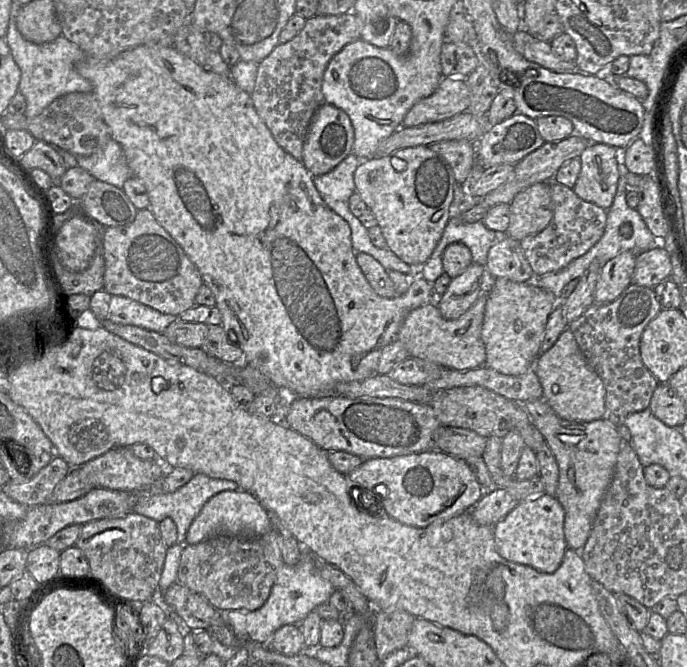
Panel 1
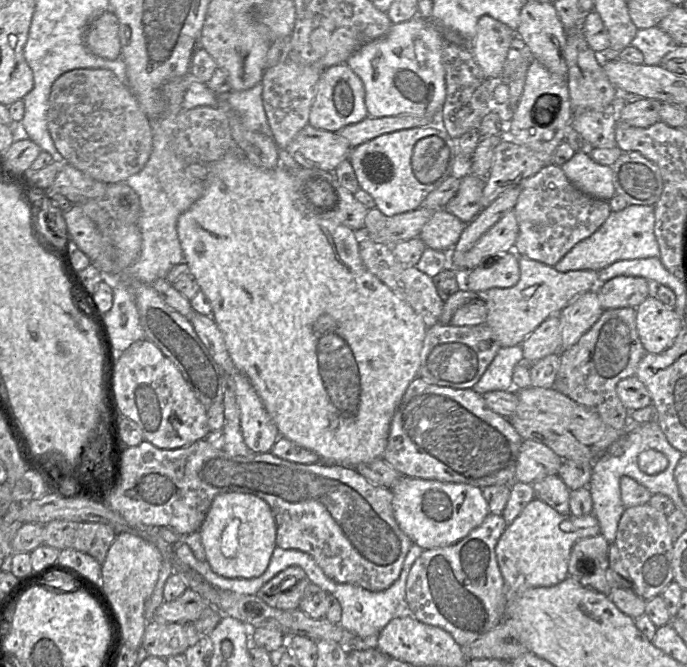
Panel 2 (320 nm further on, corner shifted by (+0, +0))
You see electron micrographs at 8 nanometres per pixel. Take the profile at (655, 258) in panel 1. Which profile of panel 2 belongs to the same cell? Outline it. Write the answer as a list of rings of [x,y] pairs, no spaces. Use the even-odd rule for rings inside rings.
[[[616,276],[594,290],[603,310],[637,308],[648,296],[656,297],[655,285],[639,276]]]

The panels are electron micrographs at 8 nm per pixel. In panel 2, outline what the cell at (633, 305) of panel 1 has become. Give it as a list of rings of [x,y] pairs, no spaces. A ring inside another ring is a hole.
[[[636,308],[604,310],[576,344],[561,350],[553,389],[596,412],[607,425],[625,432],[632,425],[630,411],[619,399],[616,386],[620,380],[635,375],[645,353],[637,332]]]

